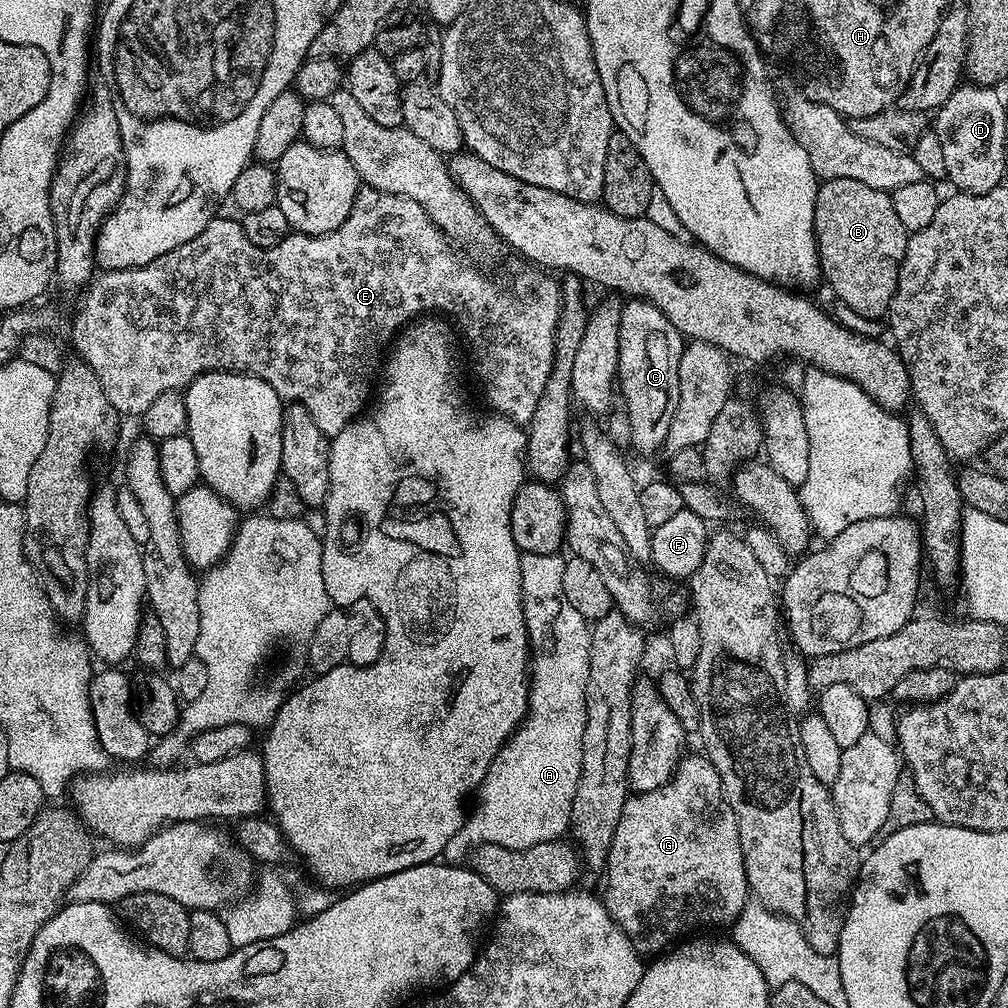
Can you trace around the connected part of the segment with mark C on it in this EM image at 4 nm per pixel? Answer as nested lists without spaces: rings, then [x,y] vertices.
[[[632,298],[627,303],[620,314],[618,388],[624,391],[624,412],[632,431],[632,448],[644,456],[652,456],[663,449],[678,406],[678,362],[686,340],[658,306],[643,298]]]

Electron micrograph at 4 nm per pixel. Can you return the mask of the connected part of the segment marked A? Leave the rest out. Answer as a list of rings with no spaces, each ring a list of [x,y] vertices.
[[[521,552],[520,554],[520,585],[522,586],[522,602],[520,605],[524,607],[524,621],[526,622],[526,630],[528,631],[528,643],[530,645],[530,683],[528,685],[528,714],[524,717],[524,723],[513,732],[511,738],[500,747],[500,752],[492,760],[490,770],[486,774],[484,781],[480,783],[478,795],[475,797],[476,805],[471,805],[470,811],[467,813],[464,825],[456,831],[454,838],[450,838],[450,842],[444,847],[443,855],[445,857],[452,856],[455,852],[460,852],[463,848],[471,849],[478,844],[497,844],[498,846],[506,846],[507,848],[529,848],[535,844],[542,842],[550,842],[551,840],[559,840],[569,831],[572,823],[572,799],[576,793],[576,787],[580,781],[580,771],[582,770],[582,738],[586,734],[586,718],[588,717],[588,707],[586,706],[586,682],[590,678],[590,650],[592,649],[592,634],[590,631],[589,621],[582,618],[582,614],[578,614],[578,610],[574,610],[574,606],[570,606],[570,598],[566,598],[566,590],[562,590],[562,574],[564,573],[565,557],[560,554],[530,554],[529,552]]]

